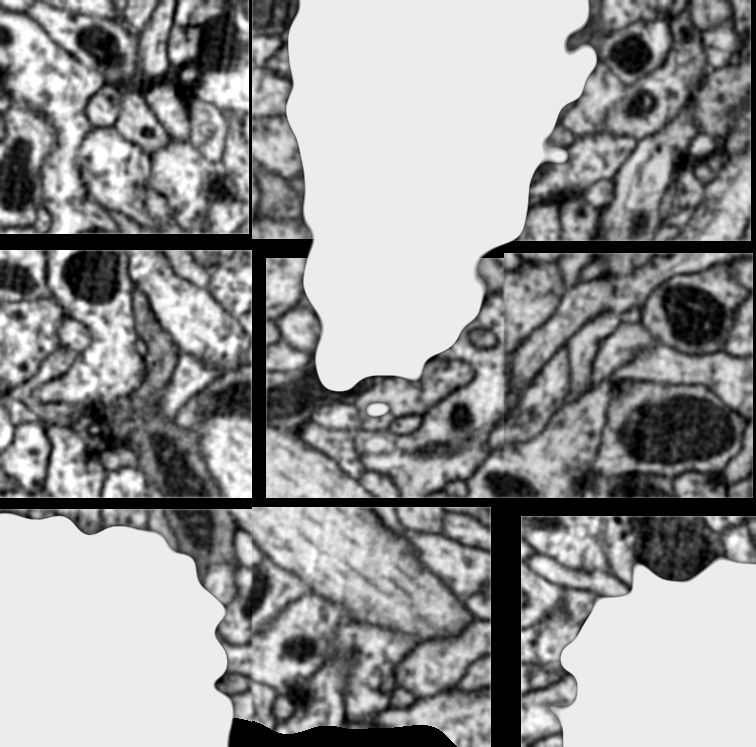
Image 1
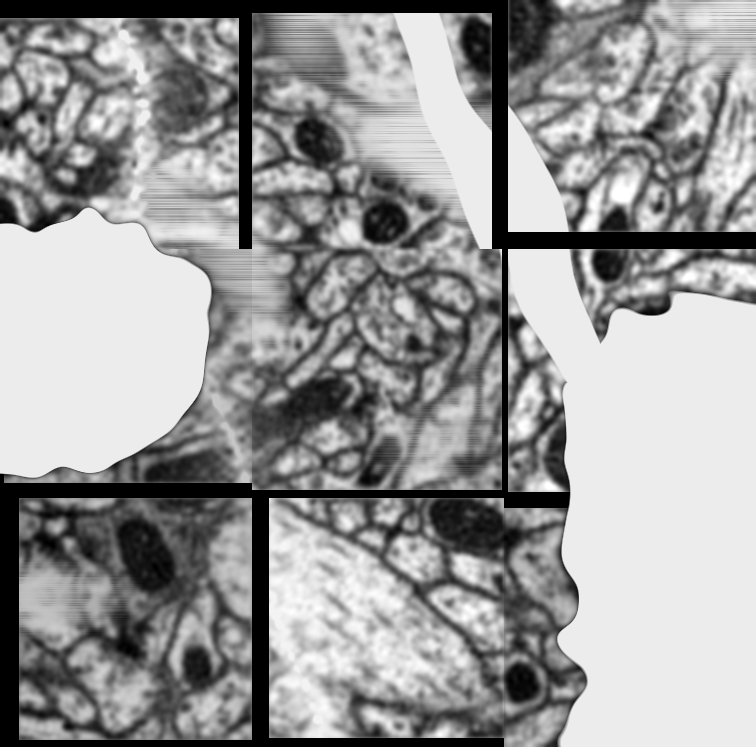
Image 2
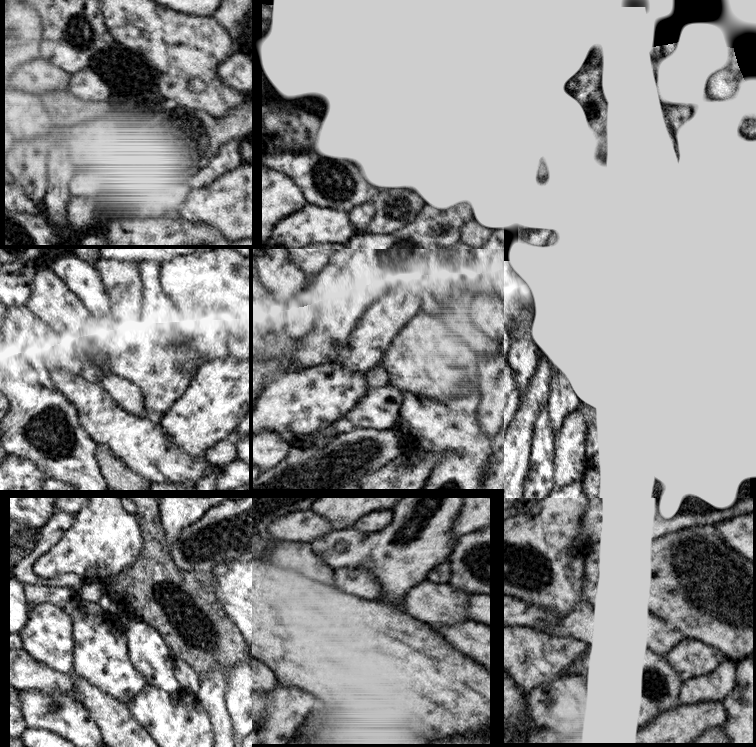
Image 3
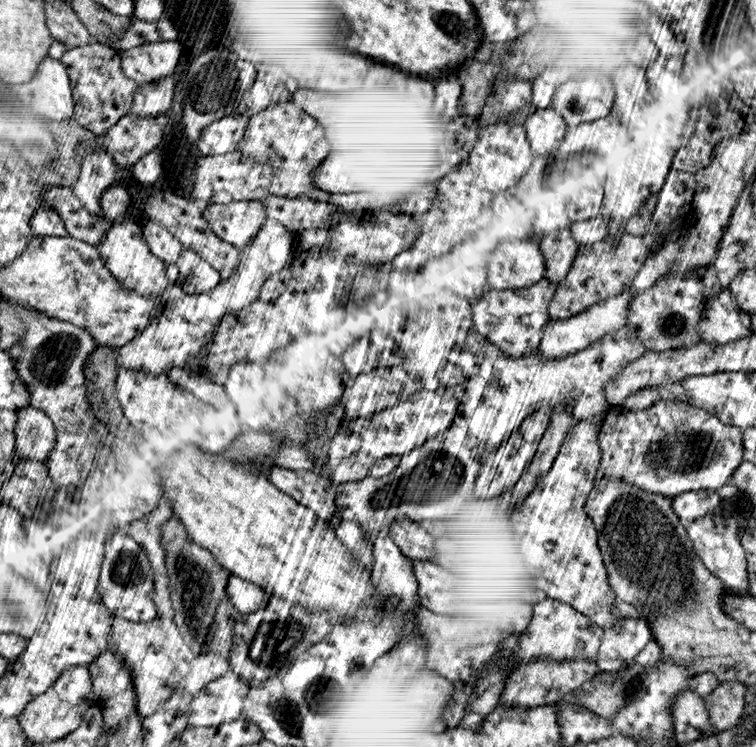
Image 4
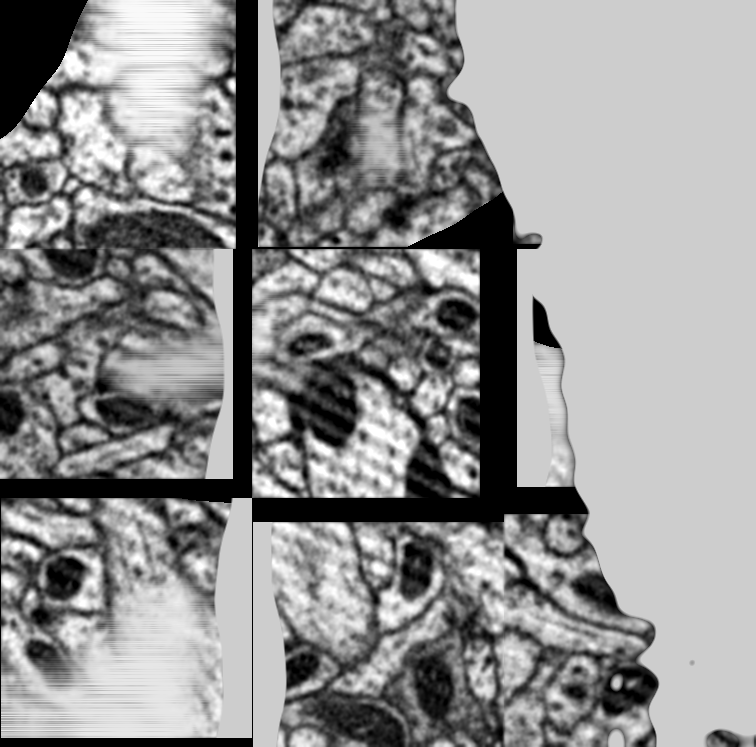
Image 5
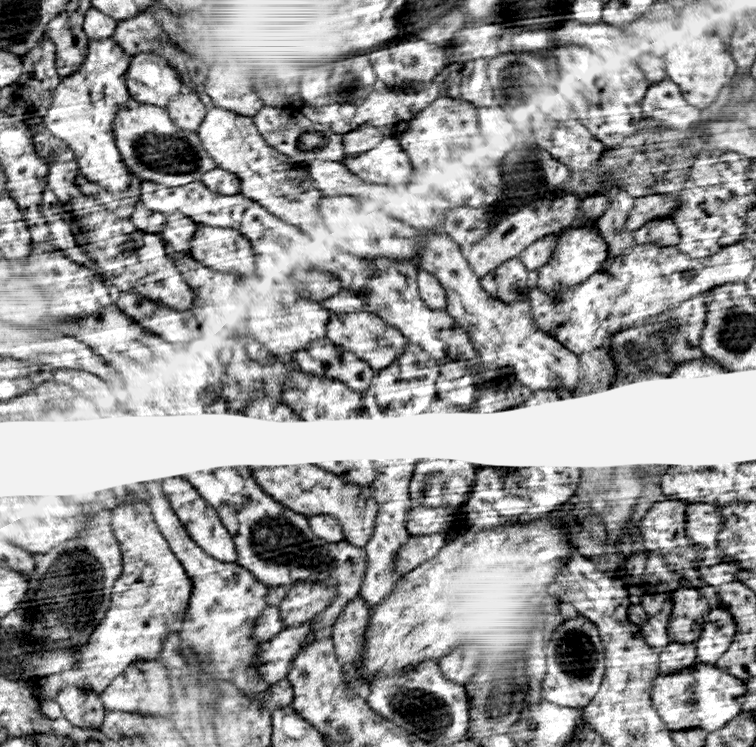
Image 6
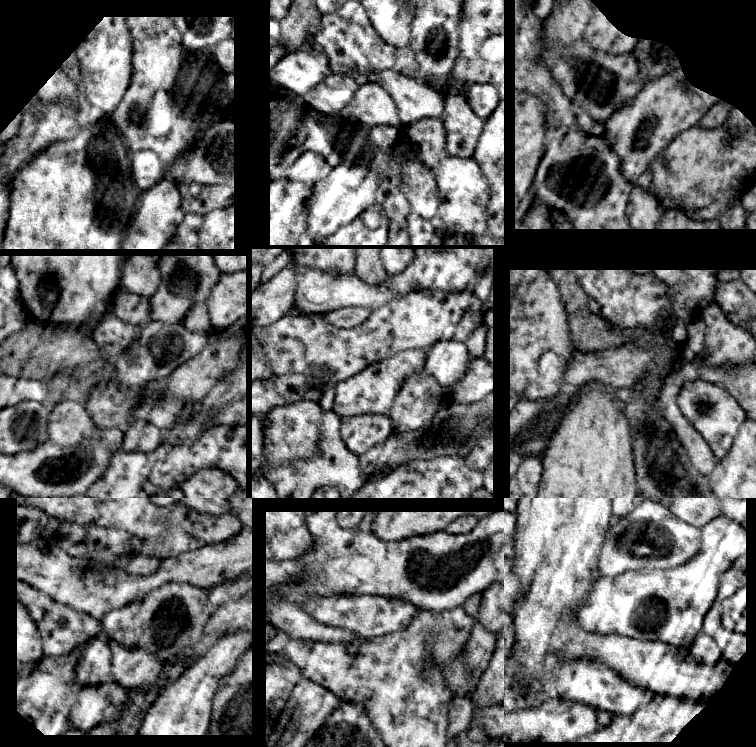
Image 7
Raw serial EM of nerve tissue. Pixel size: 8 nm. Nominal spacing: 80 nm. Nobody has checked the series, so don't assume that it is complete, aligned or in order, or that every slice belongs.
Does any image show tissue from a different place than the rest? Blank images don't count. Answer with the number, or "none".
none

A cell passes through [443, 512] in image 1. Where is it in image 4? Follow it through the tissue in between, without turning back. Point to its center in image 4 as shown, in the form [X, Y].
[413, 537]

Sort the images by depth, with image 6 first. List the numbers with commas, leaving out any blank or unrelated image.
6, 4, 7, 1, 3, 2, 5

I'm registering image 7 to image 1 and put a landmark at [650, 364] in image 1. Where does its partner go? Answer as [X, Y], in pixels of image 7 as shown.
[241, 634]

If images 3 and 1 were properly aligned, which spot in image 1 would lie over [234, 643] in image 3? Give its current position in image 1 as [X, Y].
[219, 515]

